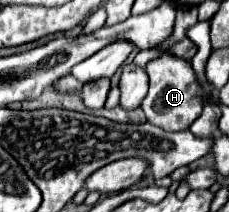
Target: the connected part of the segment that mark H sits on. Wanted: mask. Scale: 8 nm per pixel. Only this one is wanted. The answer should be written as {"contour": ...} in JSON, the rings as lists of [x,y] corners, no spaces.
{"contour":[[[166,55],[158,61],[150,61],[150,65],[146,65],[146,73],[150,77],[150,91],[142,101],[146,119],[164,131],[186,131],[202,113],[202,87],[198,85],[192,65],[178,57]]]}

